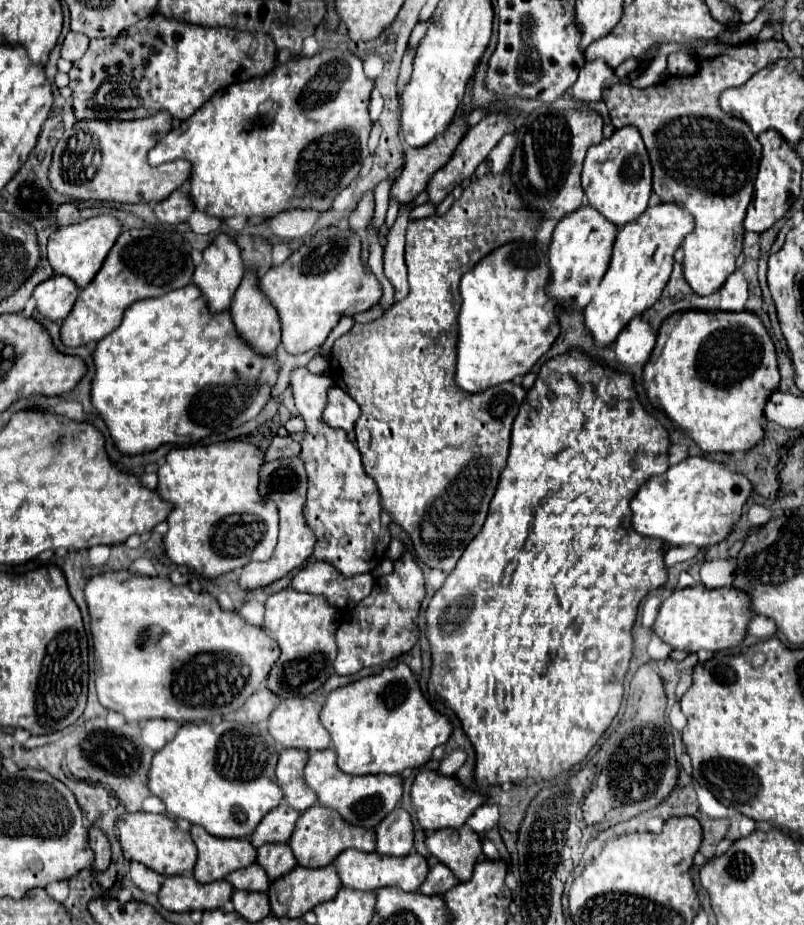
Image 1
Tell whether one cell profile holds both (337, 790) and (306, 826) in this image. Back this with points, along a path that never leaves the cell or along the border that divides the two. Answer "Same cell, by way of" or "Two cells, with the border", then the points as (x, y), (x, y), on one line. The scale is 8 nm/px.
Two cells, with the border (316, 806), (331, 808), (341, 819), (345, 820), (345, 823), (351, 824), (353, 827), (375, 829)

